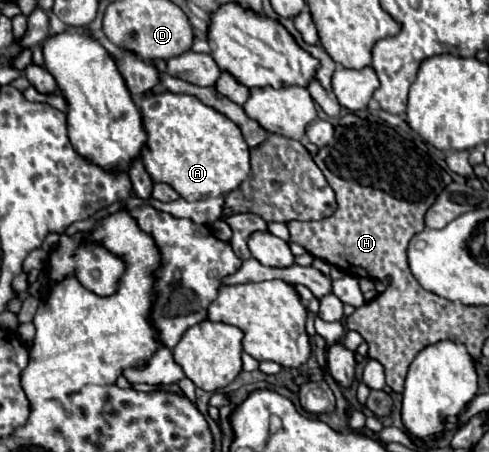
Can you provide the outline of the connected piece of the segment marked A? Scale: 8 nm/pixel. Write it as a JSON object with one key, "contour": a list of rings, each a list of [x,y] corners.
{"contour":[[[170,91],[146,95],[140,103],[142,125],[148,135],[146,145],[142,147],[142,163],[154,183],[168,183],[180,197],[194,201],[210,195],[226,195],[234,191],[250,175],[250,149],[242,137],[238,125],[234,125],[226,115],[202,105],[196,97],[176,95]]]}

